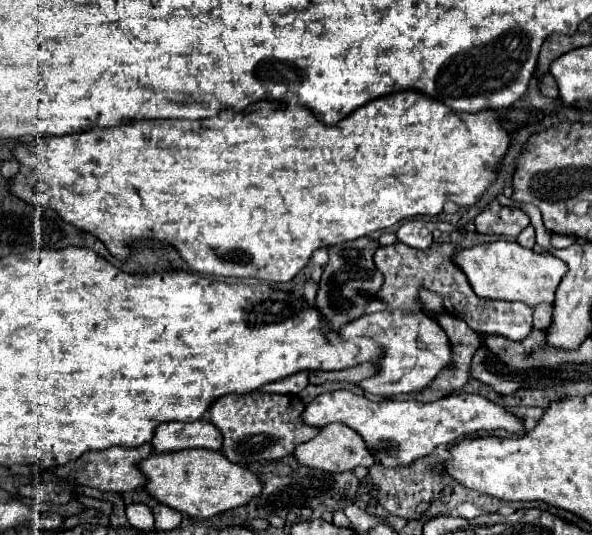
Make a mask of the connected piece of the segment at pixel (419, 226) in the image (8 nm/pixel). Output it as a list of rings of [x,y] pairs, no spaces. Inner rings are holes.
[[[414,219],[414,221],[406,221],[404,225],[400,225],[396,235],[398,235],[398,241],[402,241],[410,247],[426,249],[432,245],[432,231],[434,229],[436,229],[436,225],[432,221]]]

